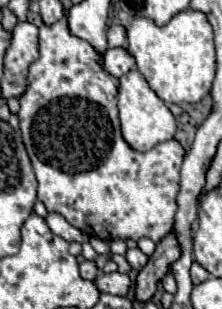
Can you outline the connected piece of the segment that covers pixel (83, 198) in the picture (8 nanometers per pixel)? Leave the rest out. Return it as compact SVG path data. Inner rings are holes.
M66 17L54 25L40 27L40 57L30 65L28 91L20 97L20 131L30 155L36 179L38 179L38 199L48 211L56 211L66 217L76 229L100 237L104 241L114 239L134 239L148 237L160 243L170 231L176 215L176 195L182 165L182 147L178 141L170 139L146 153L130 149L122 139L116 93L118 79L102 67L102 55L94 47L68 31Z

